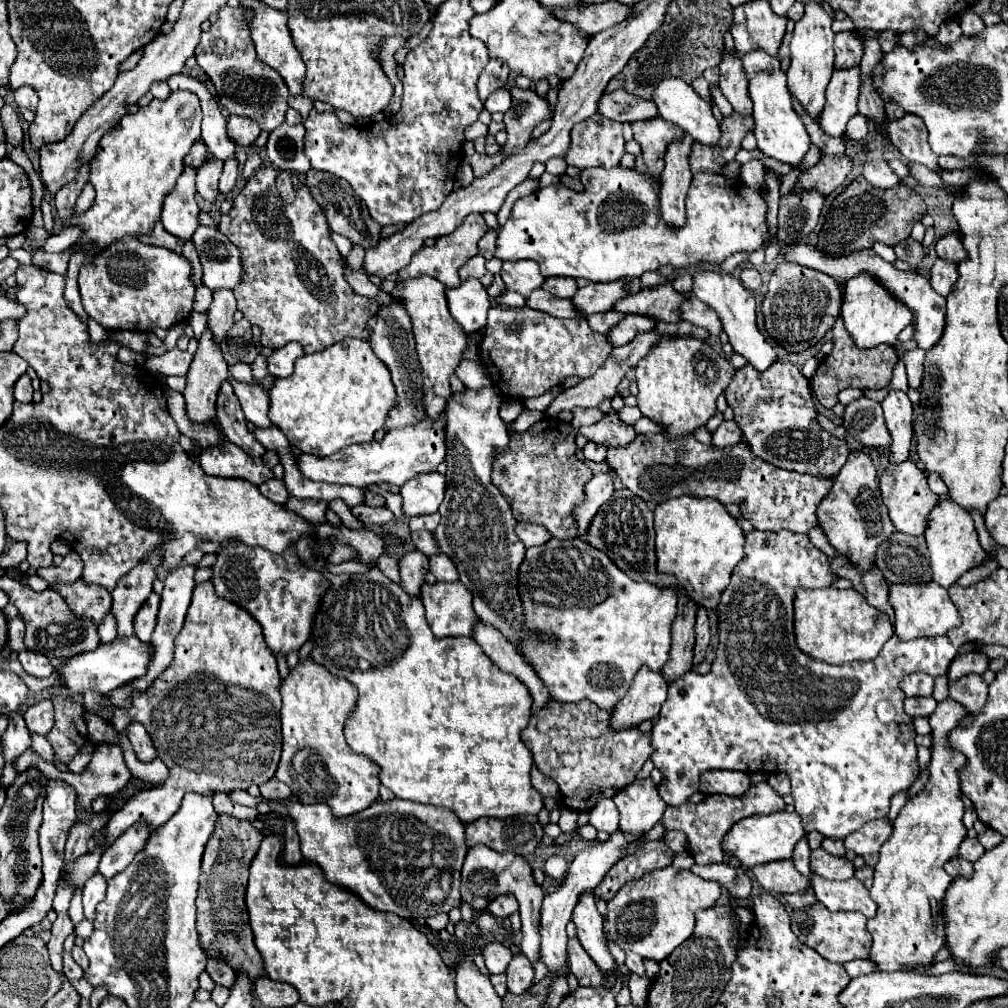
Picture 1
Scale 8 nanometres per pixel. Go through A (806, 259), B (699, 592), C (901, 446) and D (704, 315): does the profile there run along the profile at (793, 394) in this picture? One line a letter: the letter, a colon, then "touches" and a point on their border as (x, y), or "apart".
A: apart
B: apart
C: apart
D: apart

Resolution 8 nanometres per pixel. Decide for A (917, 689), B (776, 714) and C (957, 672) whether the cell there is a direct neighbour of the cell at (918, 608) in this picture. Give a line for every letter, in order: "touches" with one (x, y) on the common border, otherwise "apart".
A: apart
B: touches (918, 637)
C: apart

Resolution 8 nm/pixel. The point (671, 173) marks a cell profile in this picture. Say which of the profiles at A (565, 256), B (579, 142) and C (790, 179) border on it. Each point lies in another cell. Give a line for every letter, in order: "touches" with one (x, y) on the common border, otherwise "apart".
A: touches (684, 208)
B: apart
C: apart

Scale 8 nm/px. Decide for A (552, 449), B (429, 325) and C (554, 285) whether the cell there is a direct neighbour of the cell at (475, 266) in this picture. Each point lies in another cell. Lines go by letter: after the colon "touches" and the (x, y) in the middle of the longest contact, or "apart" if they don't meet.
A: apart
B: apart
C: apart

